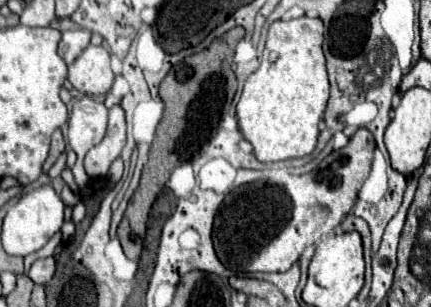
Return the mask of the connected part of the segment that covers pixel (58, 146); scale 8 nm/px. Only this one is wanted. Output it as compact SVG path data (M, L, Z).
M57 129L57 131L53 133L53 137L51 137L51 151L49 151L49 157L47 157L47 161L45 161L43 171L47 171L47 169L57 161L57 157L59 157L63 151L65 151L65 141L63 141L61 131Z

